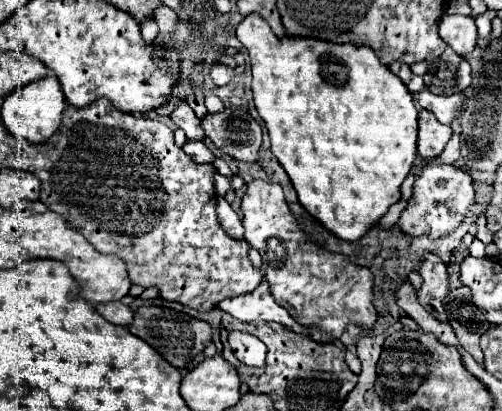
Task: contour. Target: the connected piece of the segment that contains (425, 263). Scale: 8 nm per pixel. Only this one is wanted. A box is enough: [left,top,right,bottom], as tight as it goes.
[417,253,449,323]

